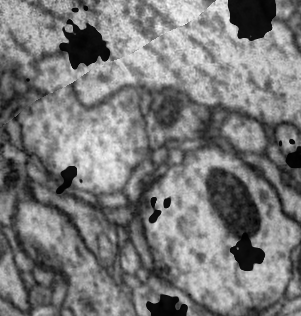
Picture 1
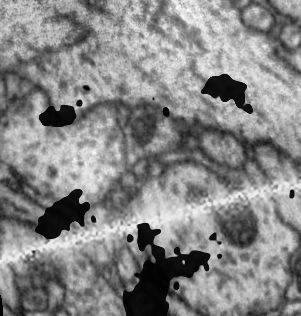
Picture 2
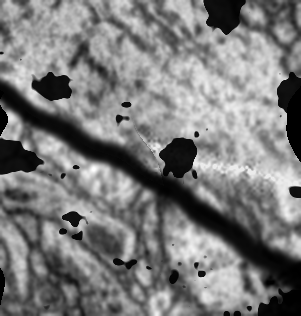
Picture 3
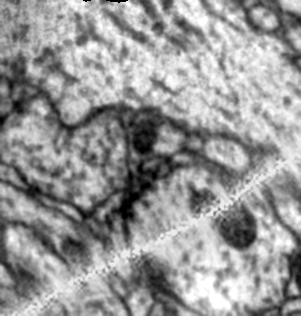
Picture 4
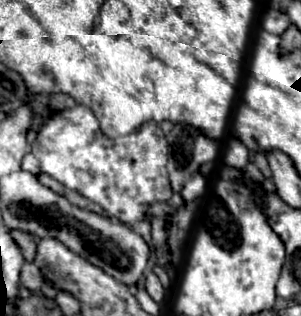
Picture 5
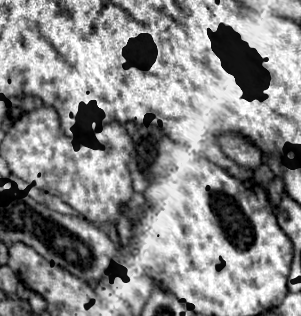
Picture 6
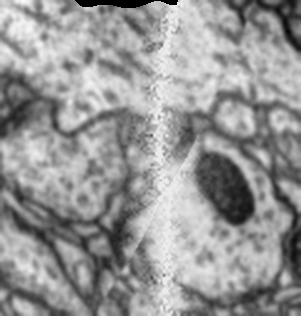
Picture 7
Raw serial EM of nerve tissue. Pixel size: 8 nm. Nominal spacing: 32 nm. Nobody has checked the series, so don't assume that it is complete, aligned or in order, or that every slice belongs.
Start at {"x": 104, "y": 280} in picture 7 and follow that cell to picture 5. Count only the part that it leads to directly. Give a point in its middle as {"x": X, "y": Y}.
{"x": 154, "y": 288}

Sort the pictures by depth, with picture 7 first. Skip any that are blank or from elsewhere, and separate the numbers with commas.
7, 1, 2, 4, 3, 5, 6

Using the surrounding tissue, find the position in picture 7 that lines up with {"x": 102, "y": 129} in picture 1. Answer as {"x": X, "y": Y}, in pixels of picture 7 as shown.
{"x": 82, "y": 159}

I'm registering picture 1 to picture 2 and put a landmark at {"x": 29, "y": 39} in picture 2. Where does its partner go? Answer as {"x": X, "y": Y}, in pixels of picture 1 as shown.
{"x": 26, "y": 44}

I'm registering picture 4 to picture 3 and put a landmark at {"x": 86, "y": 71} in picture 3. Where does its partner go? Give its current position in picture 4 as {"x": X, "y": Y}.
{"x": 96, "y": 45}

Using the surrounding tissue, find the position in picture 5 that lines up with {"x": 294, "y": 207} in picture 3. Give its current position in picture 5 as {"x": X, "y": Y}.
{"x": 299, "y": 190}

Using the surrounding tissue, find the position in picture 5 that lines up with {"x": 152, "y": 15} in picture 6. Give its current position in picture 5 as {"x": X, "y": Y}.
{"x": 158, "y": 10}

